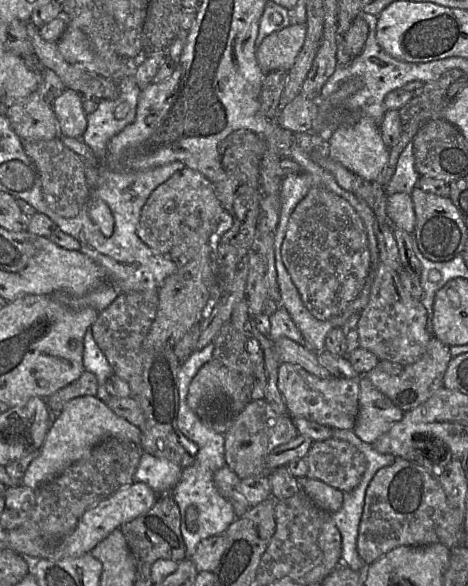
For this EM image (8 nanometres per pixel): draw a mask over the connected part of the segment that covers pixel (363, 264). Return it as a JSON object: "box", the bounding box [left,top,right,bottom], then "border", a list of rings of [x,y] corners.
{"box":[281,185,371,321],"border":[[[319,185],[311,187],[292,212],[281,256],[304,305],[322,321],[340,315],[359,296],[371,265],[363,220],[347,200]]]}

